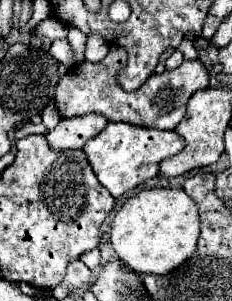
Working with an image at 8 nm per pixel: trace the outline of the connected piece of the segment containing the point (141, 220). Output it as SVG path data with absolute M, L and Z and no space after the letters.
M154 188L128 198L116 212L110 242L118 258L136 274L168 274L184 264L194 252L200 236L200 216L196 202L184 190Z

